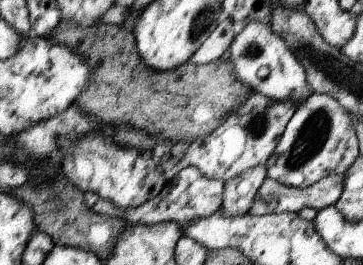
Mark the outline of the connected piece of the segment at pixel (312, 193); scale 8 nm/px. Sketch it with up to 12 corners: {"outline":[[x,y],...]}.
{"outline":[[344,173],[306,188],[266,177],[251,215],[297,213],[334,206]]}

